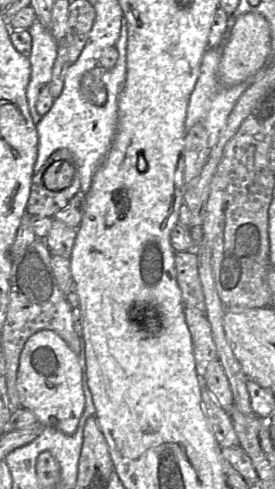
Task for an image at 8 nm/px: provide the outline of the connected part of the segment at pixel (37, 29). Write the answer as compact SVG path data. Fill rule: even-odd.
M38 19L28 31L32 37L32 47L28 57L31 64L31 76L26 97L31 118L36 124L42 117L36 110L36 102L41 89L50 83L58 55L59 42L52 37L49 29L44 27Z

